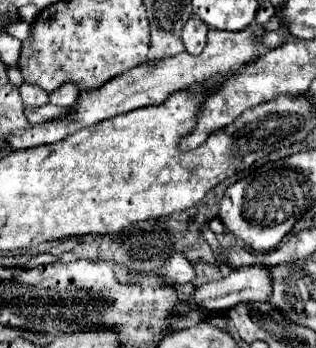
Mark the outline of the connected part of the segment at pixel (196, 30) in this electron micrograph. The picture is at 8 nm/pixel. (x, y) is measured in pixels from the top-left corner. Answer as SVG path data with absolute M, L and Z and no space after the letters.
M191 16L183 28L183 44L189 54L201 54L207 40L207 26L197 16Z

